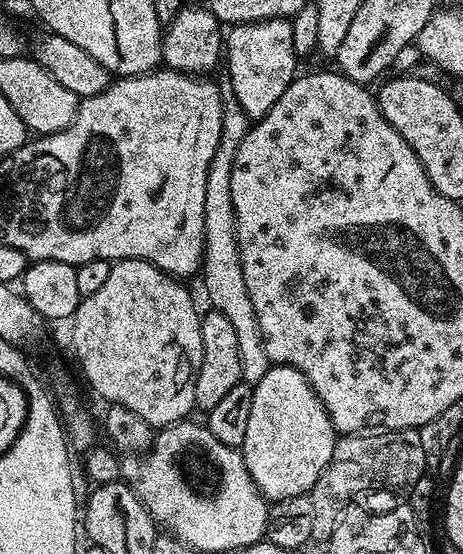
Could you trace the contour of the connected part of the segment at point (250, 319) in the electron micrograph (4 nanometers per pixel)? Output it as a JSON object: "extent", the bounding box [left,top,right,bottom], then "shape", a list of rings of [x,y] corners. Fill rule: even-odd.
{"extent":[201,98,273,385],"shape":[[[234,98],[223,105],[223,121],[221,122],[221,142],[213,154],[213,162],[209,162],[209,174],[205,178],[205,234],[203,235],[203,262],[201,277],[203,288],[211,299],[210,307],[214,311],[225,314],[225,318],[237,333],[237,347],[241,353],[242,383],[255,385],[265,378],[265,374],[273,366],[271,359],[265,354],[265,346],[261,342],[261,334],[257,326],[257,314],[253,314],[253,302],[249,299],[249,290],[245,287],[245,274],[241,274],[241,254],[237,242],[237,218],[233,210],[233,158],[237,158],[237,146],[245,138],[249,127],[247,115]]]}

